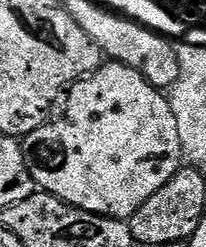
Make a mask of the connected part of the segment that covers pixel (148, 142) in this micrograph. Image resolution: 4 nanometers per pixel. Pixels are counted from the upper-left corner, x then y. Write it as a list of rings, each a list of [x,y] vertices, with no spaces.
[[[109,61],[107,64],[101,65],[95,74],[89,74],[87,78],[74,83],[66,95],[67,102],[68,107],[64,110],[64,119],[53,130],[45,128],[39,131],[38,139],[40,138],[41,144],[52,155],[42,159],[41,162],[33,161],[31,163],[32,175],[37,187],[43,193],[53,194],[58,200],[62,200],[79,210],[85,210],[91,214],[101,214],[107,218],[131,219],[132,214],[138,212],[138,208],[142,208],[142,204],[146,204],[146,200],[150,200],[150,196],[154,196],[154,192],[158,192],[158,188],[166,185],[180,171],[182,163],[185,161],[186,155],[182,148],[182,140],[178,136],[178,120],[174,120],[171,101],[155,86],[151,86],[134,68],[124,66],[121,62]]]

